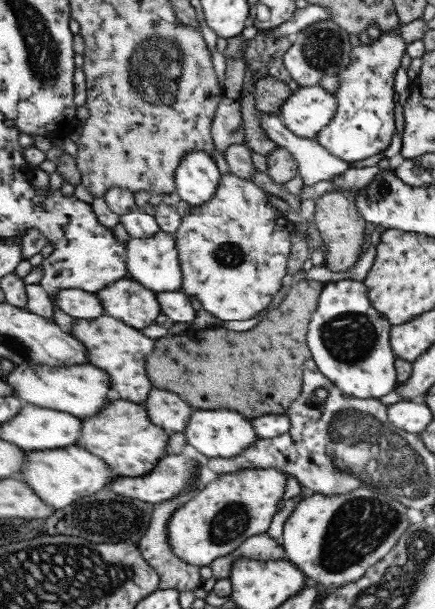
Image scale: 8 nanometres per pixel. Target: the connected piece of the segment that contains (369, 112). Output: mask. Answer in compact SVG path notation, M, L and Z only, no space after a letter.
M381 33L370 45L352 47L349 62L337 74L338 87L334 91L337 107L335 115L315 135L315 140L338 159L351 163L382 153L390 145L394 129L394 72L405 53L404 41L398 33Z

